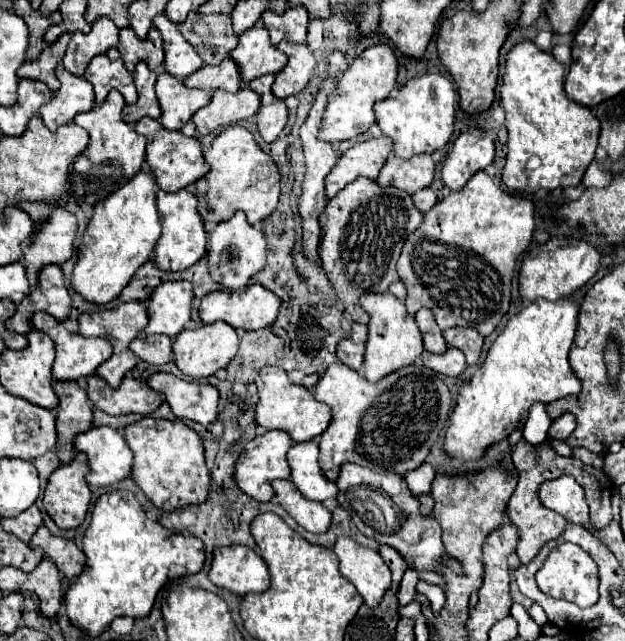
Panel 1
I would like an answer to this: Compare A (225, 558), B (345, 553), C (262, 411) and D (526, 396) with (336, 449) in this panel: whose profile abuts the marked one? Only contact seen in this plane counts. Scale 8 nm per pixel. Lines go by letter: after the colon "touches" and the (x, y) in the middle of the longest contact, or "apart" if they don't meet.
A: apart
B: apart
C: touches (327, 406)
D: touches (447, 419)

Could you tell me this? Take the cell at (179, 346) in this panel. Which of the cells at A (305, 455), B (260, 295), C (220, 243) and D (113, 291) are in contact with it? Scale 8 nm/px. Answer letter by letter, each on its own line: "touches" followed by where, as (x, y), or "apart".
A: apart
B: touches (220, 320)
C: apart
D: apart

